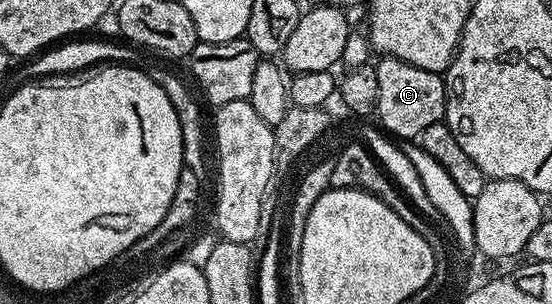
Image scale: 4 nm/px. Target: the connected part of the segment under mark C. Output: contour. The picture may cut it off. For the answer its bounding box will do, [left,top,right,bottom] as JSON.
[374,55,446,139]

